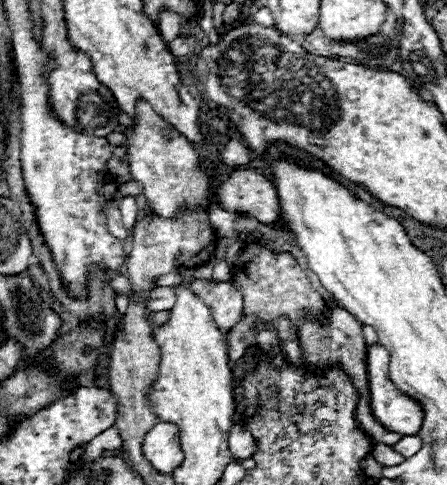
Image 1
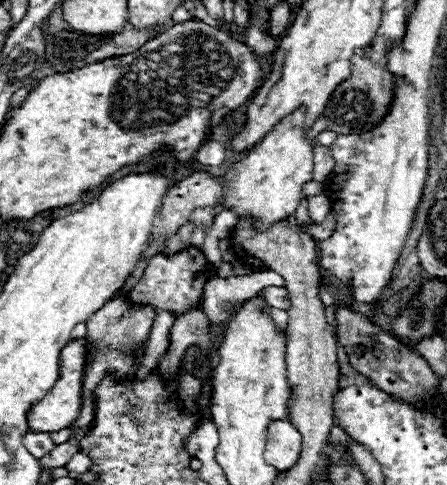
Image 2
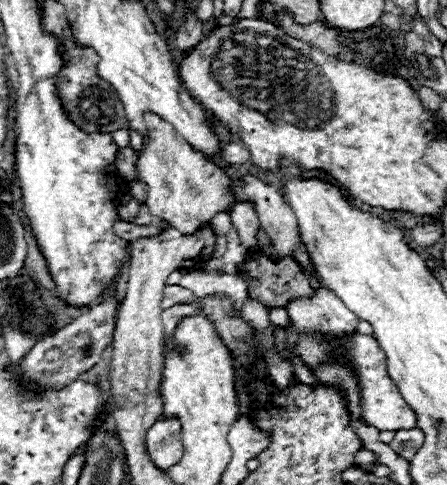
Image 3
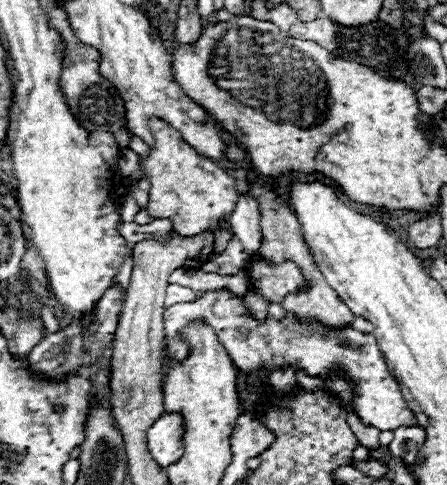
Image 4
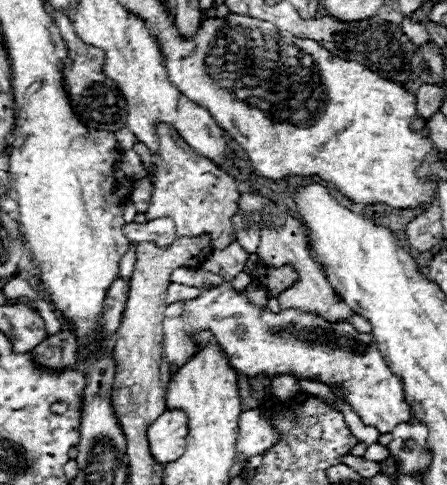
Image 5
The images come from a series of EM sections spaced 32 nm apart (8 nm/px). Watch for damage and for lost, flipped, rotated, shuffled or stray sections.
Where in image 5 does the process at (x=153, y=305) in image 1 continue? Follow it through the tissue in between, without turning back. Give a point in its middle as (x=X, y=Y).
(x=177, y=292)

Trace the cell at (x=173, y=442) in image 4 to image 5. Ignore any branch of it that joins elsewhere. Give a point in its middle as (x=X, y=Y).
(x=167, y=437)

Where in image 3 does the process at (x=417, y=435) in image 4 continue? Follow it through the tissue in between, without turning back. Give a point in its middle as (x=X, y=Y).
(x=408, y=442)

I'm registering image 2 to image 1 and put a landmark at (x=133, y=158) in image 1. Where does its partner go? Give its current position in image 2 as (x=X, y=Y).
(x=313, y=158)

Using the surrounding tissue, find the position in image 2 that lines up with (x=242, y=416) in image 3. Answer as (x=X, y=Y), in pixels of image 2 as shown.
(x=204, y=416)

